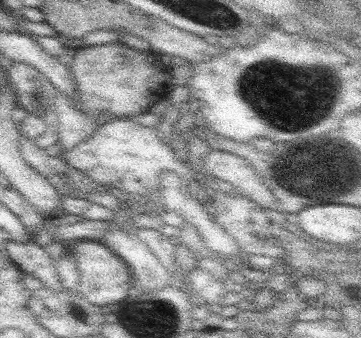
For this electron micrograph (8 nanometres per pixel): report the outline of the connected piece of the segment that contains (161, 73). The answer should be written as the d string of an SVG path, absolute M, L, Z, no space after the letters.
M123 42L79 47L69 68L76 80L73 104L82 114L96 120L104 114L114 119L128 119L148 113L173 87L171 68L162 63L159 54L138 50Z

